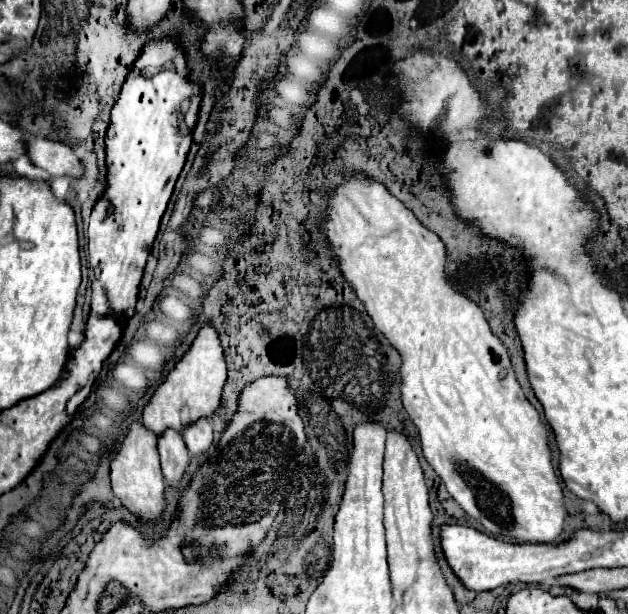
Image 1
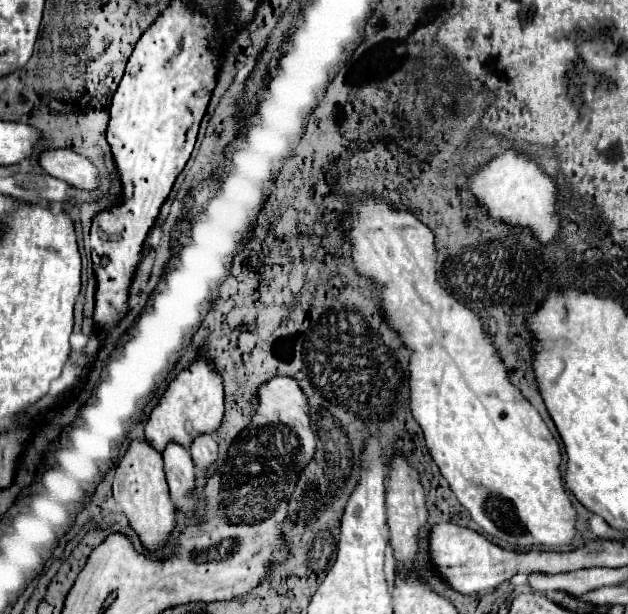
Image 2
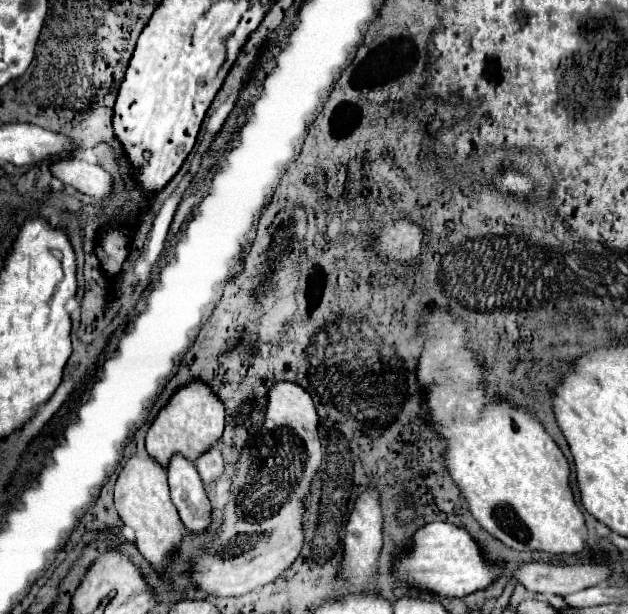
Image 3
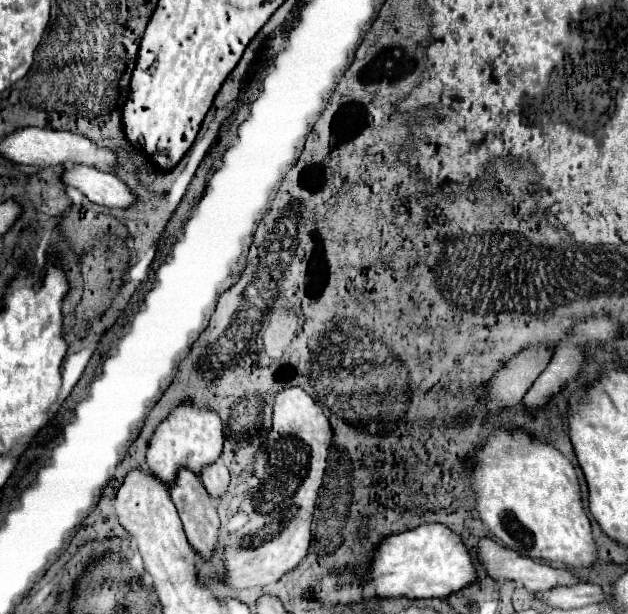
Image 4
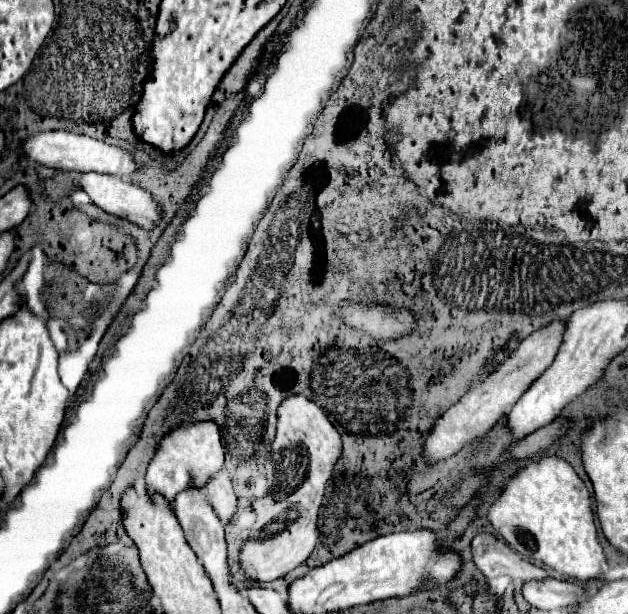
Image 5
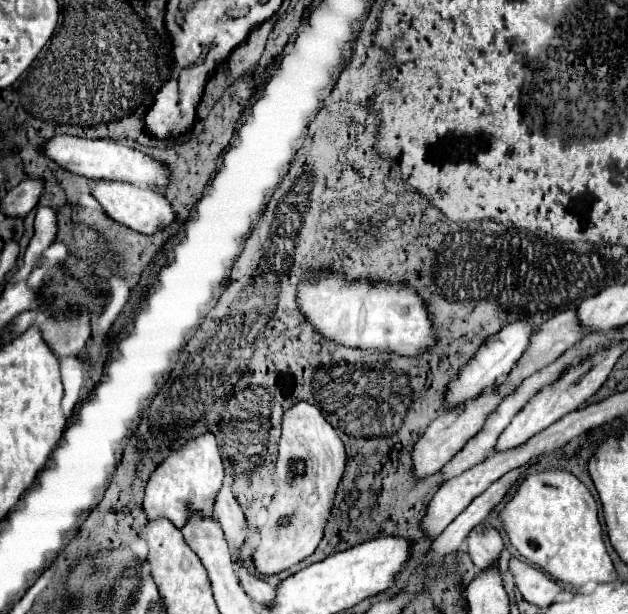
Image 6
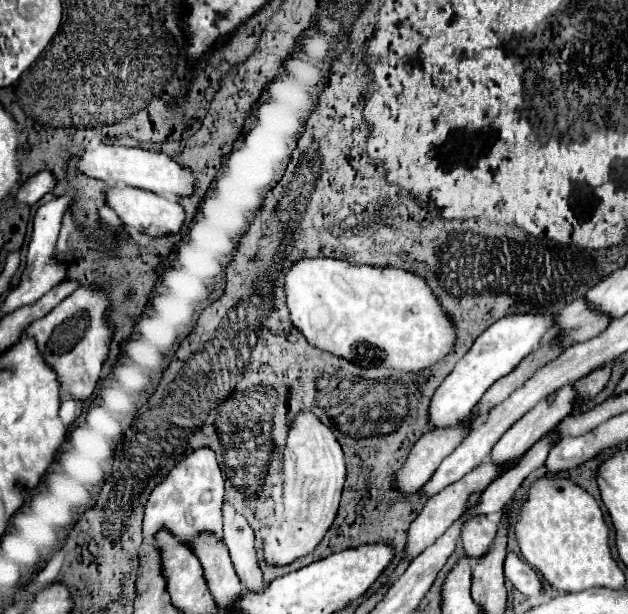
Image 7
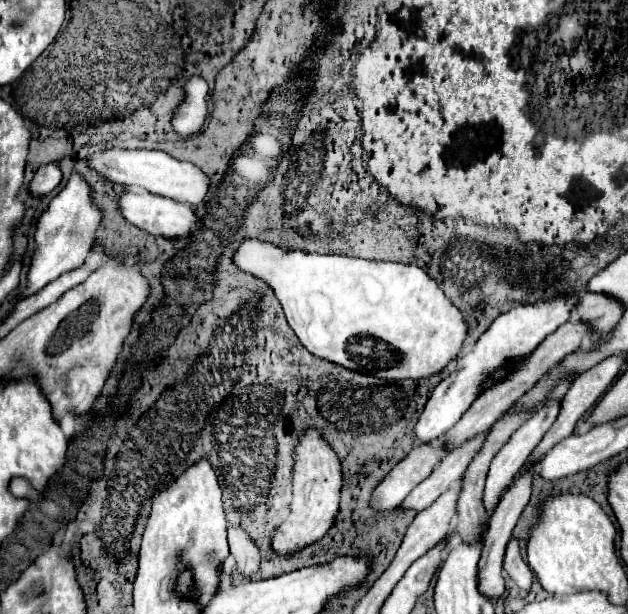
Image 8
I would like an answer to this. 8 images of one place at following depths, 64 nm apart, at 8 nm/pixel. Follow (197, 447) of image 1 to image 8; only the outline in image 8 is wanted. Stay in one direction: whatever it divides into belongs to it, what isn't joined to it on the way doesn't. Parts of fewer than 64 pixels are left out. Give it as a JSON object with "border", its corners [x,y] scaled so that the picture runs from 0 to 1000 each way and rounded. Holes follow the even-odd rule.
{"border":[[[363,860],[363,886],[376,912],[376,925],[389,935],[404,935],[411,928],[414,902],[398,873],[382,860]]]}

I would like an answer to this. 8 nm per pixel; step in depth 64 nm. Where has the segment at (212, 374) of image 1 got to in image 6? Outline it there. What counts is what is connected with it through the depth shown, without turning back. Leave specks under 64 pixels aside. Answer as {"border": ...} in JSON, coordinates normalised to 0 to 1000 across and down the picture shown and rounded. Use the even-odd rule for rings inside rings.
{"border":[[[334,704],[315,710],[312,717],[299,717],[299,723],[283,733],[271,736],[271,743],[248,762],[248,769],[239,775],[229,808],[229,837],[236,847],[248,844],[268,844],[274,853],[290,863],[303,840],[322,840],[322,844],[341,844],[341,818],[344,805],[354,795],[357,782],[357,762],[350,733],[344,726],[344,717]]]}

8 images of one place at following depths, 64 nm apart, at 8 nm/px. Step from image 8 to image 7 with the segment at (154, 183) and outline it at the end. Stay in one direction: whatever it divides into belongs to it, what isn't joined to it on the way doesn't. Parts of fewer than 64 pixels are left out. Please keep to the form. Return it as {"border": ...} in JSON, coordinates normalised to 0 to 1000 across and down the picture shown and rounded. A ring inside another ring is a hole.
{"border":[[[159,235],[150,244],[134,244],[127,257],[121,261],[124,277],[134,283],[166,293],[172,303],[210,303],[210,306],[226,306],[239,309],[268,322],[299,322],[312,316],[312,290],[306,287],[306,277],[283,267],[271,254],[258,248],[239,248],[226,241],[201,241],[201,238],[169,238]]]}

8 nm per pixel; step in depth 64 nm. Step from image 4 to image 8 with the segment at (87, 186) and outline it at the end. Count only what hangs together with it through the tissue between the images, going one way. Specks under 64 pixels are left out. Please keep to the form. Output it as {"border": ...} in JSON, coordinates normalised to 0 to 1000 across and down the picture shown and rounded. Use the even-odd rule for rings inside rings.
{"border":[[[201,313],[191,322],[191,339],[194,349],[204,362],[210,362],[213,368],[220,368],[223,375],[232,375],[245,384],[258,384],[258,388],[303,388],[322,365],[322,355],[299,336],[261,319],[248,319],[248,316],[236,316],[236,313]]]}

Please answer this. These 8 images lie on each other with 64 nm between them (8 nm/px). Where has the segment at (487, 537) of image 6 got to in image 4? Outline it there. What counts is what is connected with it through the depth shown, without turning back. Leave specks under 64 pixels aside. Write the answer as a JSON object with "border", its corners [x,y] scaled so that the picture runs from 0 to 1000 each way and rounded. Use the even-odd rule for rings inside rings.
{"border":[[[764,876],[761,912],[783,941],[809,941],[841,961],[873,961],[885,951],[917,951],[920,945],[892,925],[857,919],[825,899],[790,886],[783,876]]]}

